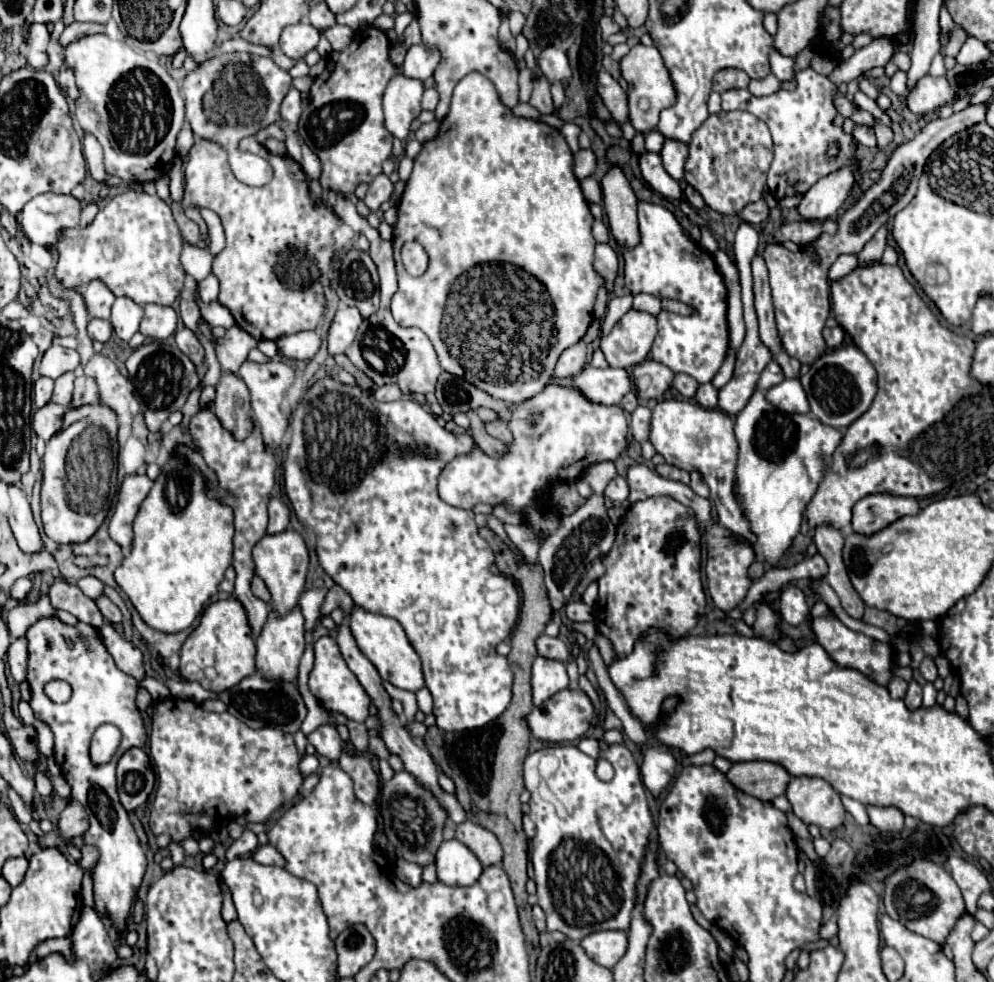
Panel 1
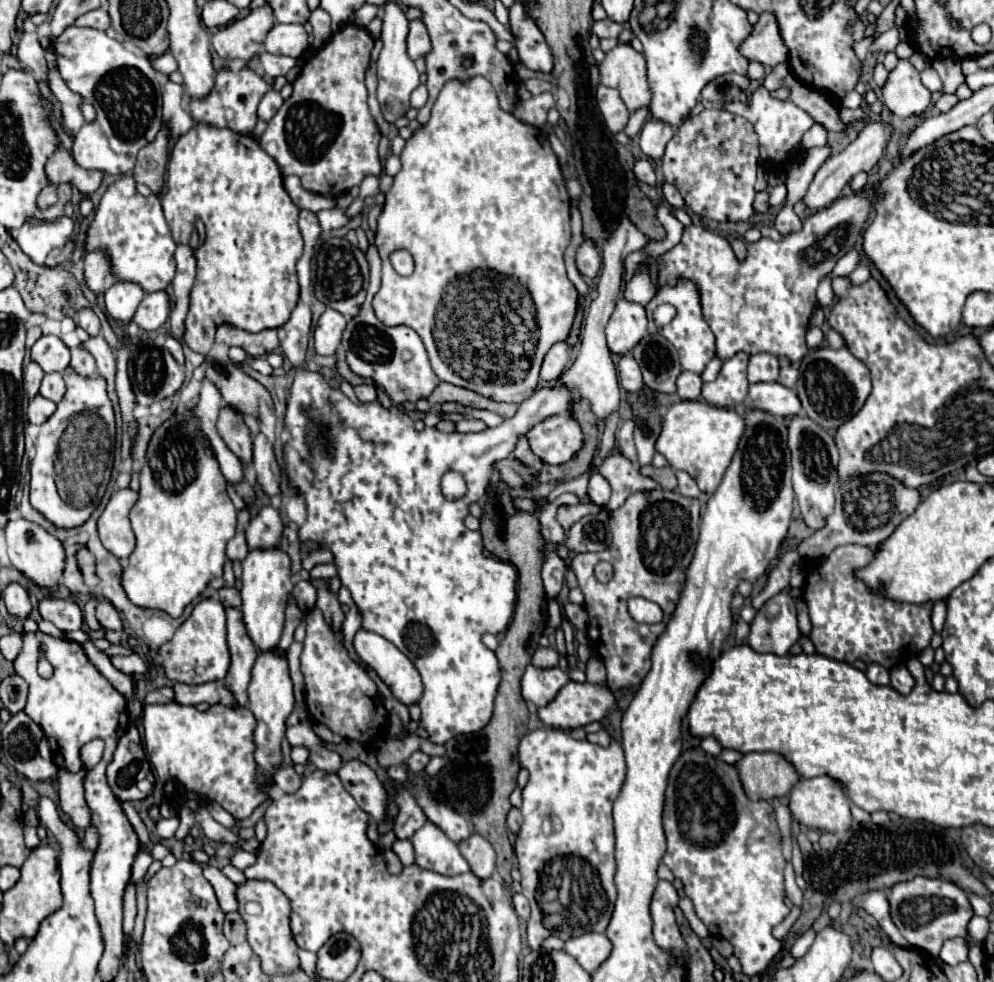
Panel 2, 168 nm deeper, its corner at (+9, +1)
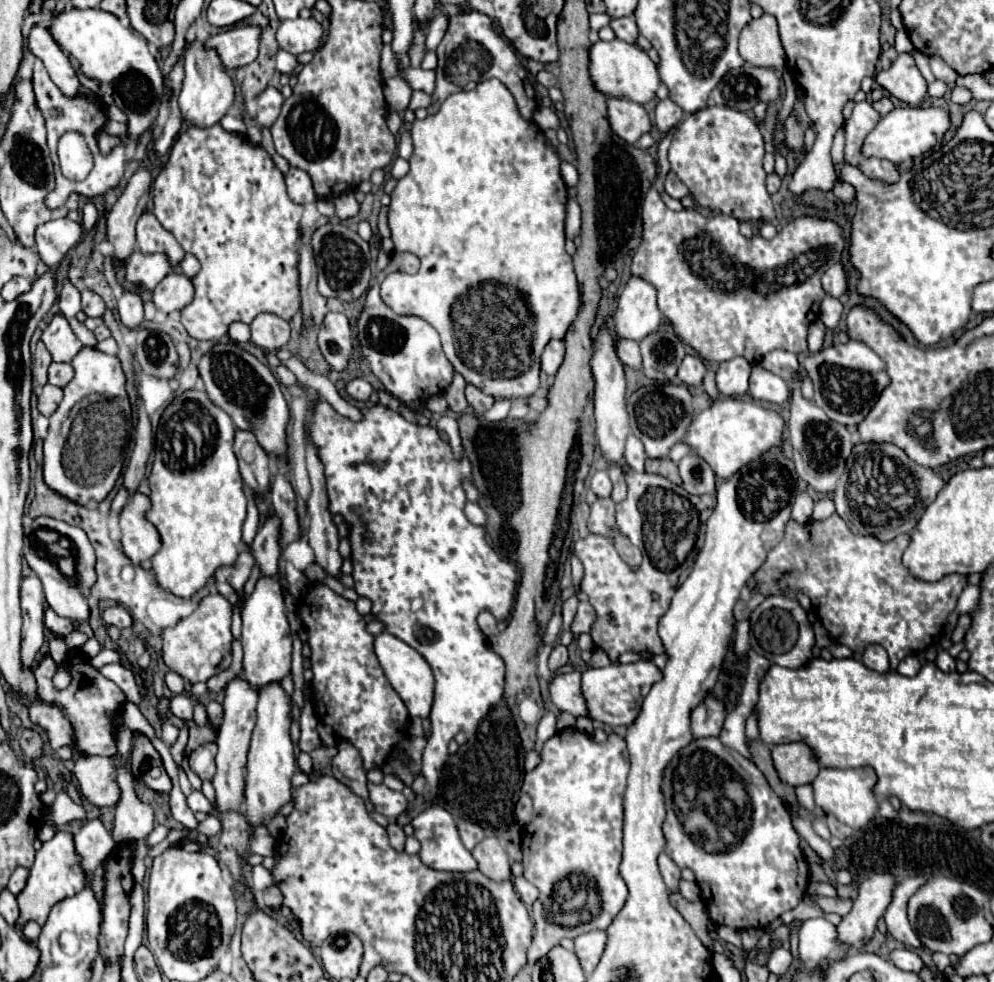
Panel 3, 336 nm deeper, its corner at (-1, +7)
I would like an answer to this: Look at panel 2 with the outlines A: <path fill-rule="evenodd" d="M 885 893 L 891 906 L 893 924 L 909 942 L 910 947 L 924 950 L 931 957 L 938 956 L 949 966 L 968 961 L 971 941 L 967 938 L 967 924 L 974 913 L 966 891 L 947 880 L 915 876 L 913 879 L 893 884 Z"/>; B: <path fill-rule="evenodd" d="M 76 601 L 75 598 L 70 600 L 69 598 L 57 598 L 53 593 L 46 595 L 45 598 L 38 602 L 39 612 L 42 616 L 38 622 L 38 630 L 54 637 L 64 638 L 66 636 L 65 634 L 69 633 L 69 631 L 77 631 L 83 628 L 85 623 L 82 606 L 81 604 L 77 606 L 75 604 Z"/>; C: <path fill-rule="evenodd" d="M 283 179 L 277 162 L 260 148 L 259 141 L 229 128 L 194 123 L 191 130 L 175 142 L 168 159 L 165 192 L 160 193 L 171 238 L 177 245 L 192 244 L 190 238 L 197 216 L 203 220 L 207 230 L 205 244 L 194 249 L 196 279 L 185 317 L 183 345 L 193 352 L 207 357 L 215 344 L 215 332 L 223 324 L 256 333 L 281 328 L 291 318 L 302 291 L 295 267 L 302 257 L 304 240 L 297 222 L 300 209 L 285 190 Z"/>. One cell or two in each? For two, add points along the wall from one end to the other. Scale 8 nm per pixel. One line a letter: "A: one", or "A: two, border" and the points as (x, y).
A: two, border (966, 938), (961, 935), (949, 937), (940, 947), (938, 955)
B: two, border (42, 617), (52, 621), (65, 633)
C: one

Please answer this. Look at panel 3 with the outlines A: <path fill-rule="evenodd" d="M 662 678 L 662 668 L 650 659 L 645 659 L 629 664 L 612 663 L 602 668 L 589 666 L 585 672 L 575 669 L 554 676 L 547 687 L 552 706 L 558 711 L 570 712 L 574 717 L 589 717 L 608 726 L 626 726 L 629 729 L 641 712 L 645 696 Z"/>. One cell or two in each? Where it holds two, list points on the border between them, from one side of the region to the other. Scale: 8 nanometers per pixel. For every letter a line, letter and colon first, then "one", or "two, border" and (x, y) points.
A: two, border (582, 672), (581, 692), (588, 710), (588, 716)

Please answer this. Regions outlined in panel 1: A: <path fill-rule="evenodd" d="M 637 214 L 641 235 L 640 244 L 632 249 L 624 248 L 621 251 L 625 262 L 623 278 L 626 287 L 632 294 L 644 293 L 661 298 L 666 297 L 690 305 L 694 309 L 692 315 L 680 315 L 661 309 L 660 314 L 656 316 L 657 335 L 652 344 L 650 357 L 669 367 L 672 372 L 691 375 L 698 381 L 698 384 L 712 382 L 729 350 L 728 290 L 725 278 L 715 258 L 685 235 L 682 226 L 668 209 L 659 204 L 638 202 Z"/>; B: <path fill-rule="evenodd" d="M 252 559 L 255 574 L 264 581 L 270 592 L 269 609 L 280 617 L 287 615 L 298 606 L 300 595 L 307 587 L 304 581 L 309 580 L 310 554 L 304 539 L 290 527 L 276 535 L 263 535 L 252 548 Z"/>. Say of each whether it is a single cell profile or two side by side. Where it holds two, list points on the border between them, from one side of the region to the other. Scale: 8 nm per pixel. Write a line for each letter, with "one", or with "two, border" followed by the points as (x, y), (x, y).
A: one
B: one

